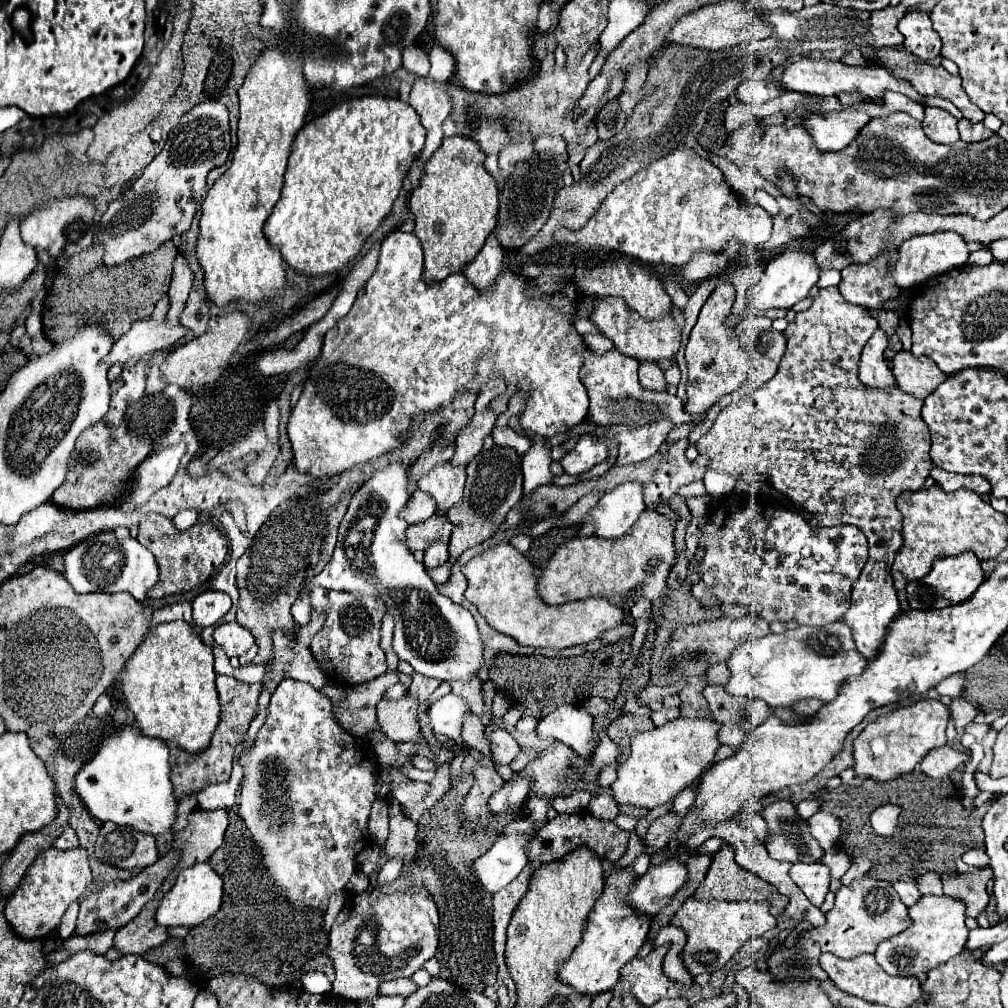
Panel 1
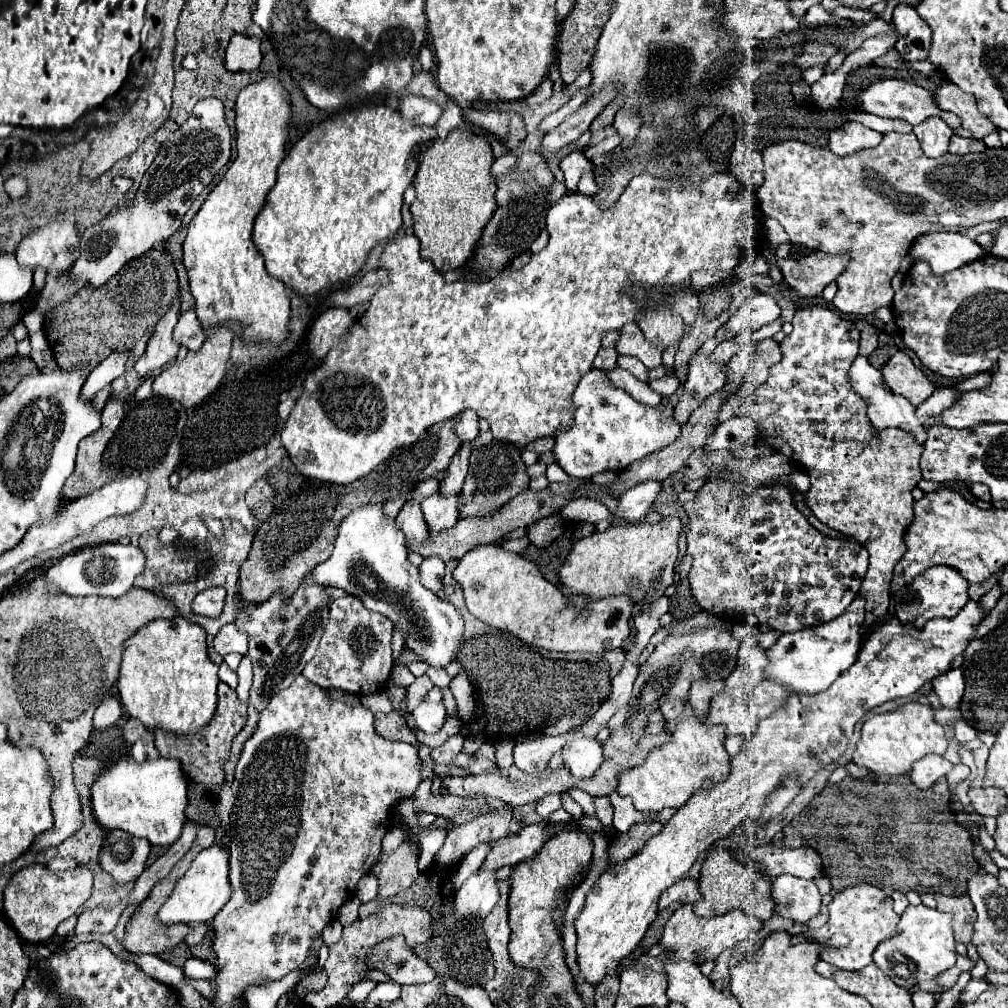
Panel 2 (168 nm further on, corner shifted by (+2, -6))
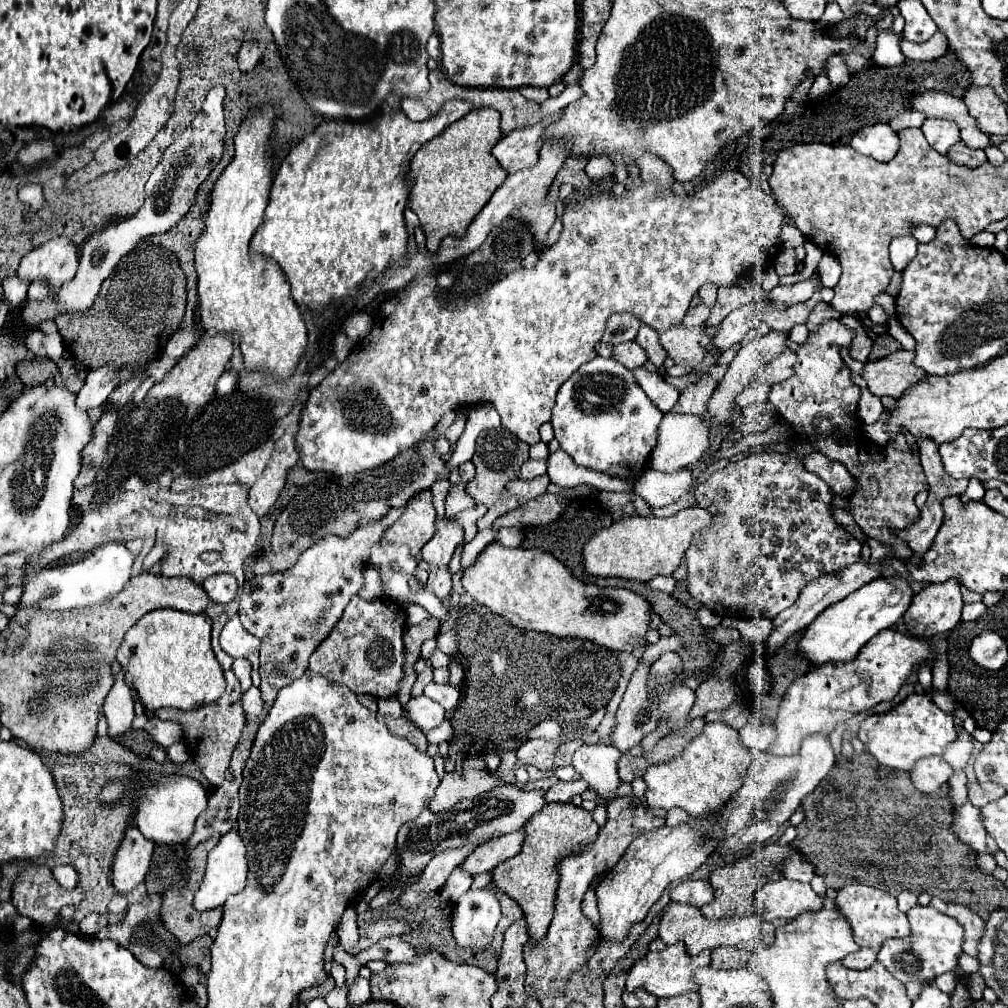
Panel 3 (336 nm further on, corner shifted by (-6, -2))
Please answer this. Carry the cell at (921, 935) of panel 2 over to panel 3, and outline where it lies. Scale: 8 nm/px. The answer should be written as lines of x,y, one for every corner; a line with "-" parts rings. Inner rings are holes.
917,904
907,912
907,918
911,922
911,934
905,938
885,940
877,960
903,984
911,980
933,980
945,972
955,970
961,954
963,926
955,918
937,912
933,906

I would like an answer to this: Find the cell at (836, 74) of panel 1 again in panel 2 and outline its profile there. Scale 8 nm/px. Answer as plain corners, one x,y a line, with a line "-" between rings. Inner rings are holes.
881,80
881,82
875,82
871,84
869,88
861,90
859,92
859,106
869,112
869,114
877,114
877,116
883,116
883,118
901,118
901,120
907,120
909,124
919,124
931,116
939,116
943,118
953,130
955,128
961,128
961,122
959,122
959,116
951,114
951,112
943,112
935,100
933,100
933,92
921,88
921,86
915,86
915,84
909,84
905,80

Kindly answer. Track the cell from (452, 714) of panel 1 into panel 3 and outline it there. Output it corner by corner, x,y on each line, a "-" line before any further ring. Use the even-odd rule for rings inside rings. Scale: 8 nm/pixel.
417,696
407,702
407,718
419,726
423,732
429,732
431,728
439,726
445,718
445,710
441,704
433,702
427,696

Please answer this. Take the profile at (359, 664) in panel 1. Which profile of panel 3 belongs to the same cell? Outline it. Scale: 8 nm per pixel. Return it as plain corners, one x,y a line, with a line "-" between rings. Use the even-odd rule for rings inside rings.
353,596
333,632
311,654
309,670
347,686
355,694
391,698
403,676
403,630
405,612
399,604
389,598
363,600

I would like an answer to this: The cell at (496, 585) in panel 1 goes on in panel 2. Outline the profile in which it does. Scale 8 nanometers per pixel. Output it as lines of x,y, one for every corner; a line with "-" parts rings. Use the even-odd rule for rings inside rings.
483,544
467,552
453,578
463,590
467,610
481,622
515,634
535,648
555,652
603,652
621,648
629,638
629,618
633,602
627,596
607,596
591,600
585,596
565,596
561,588
543,578
539,568
519,554
505,552
499,544

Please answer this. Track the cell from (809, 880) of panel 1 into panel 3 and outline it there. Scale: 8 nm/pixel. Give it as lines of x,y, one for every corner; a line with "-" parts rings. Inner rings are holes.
781,878
765,884
755,894
757,902
763,902
763,918
787,918
793,920
803,912
819,912
823,898
811,888
809,882

